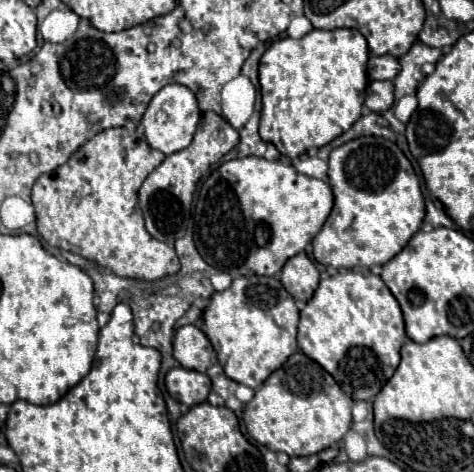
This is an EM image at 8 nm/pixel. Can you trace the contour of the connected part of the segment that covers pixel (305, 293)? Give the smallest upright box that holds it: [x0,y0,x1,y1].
[281,252,319,302]

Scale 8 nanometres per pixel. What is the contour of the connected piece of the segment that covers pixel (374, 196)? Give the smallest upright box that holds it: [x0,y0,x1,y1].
[293,136,425,268]

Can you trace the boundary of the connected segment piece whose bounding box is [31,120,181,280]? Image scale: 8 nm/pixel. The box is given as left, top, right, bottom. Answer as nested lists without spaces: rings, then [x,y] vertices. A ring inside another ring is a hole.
[[[128,120],[124,126],[109,128],[93,136],[85,146],[81,146],[69,158],[67,164],[55,168],[49,174],[43,174],[35,182],[31,200],[35,206],[35,214],[37,214],[37,230],[49,246],[69,250],[87,260],[93,260],[99,266],[109,268],[113,270],[113,274],[123,276],[123,278],[159,280],[163,276],[175,274],[181,268],[181,264],[179,264],[175,248],[167,246],[165,242],[155,240],[145,230],[137,192],[143,180],[165,160],[165,154],[159,150],[153,150],[147,144],[145,134],[136,128],[137,124]]]

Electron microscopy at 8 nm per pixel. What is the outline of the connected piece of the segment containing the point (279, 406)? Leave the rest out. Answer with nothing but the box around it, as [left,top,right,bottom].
[243,350,353,456]

